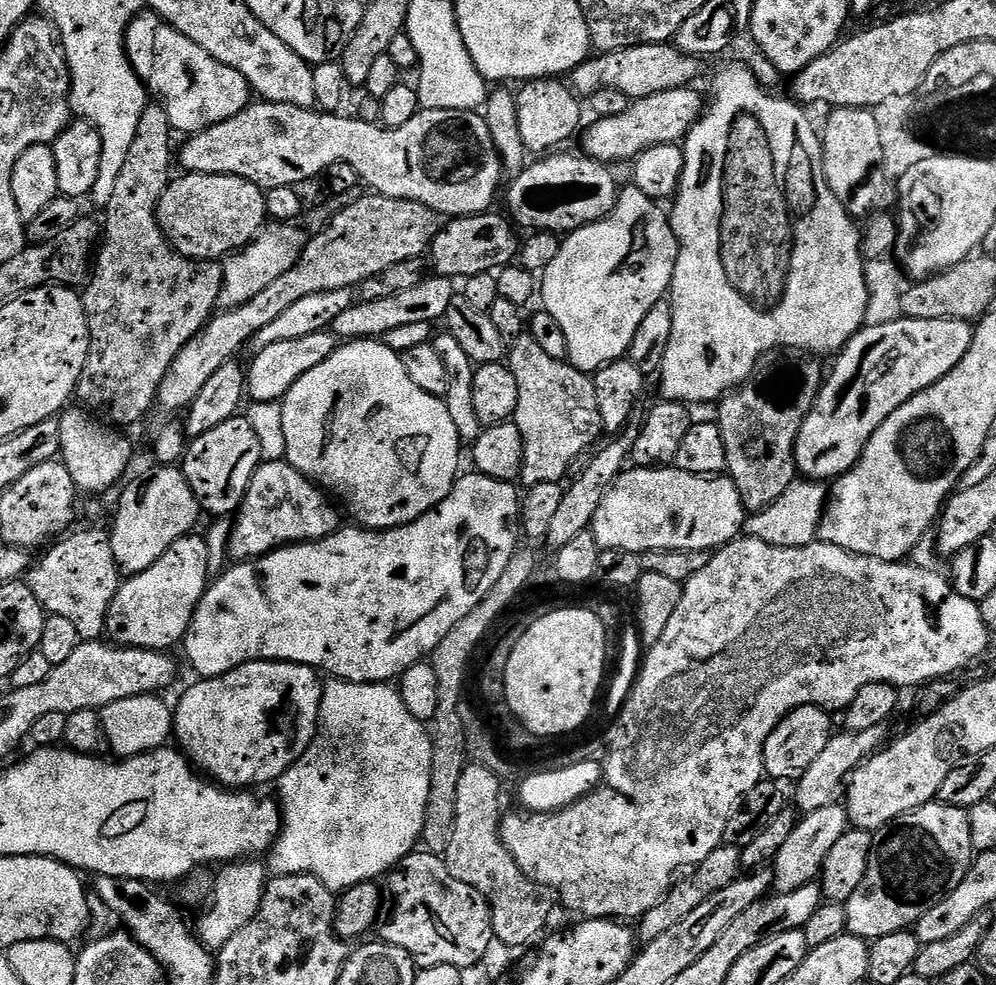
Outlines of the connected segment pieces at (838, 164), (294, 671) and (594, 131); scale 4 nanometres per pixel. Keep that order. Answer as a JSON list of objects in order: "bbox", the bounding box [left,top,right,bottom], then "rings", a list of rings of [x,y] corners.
[{"bbox":[822,109,883,204],"rings":[[[833,109],[825,128],[822,128],[823,172],[831,193],[843,204],[860,190],[872,168],[877,169],[883,160],[879,127],[866,109]]]},{"bbox":[174,662,324,790],"rings":[[[268,662],[260,670],[257,676],[233,688],[220,688],[217,692],[192,688],[181,704],[177,703],[174,708],[174,736],[177,741],[180,739],[181,746],[185,748],[181,749],[189,761],[201,773],[207,774],[215,783],[229,790],[252,790],[255,784],[268,784],[271,780],[282,779],[296,763],[299,765],[309,755],[308,747],[316,736],[316,723],[320,720],[320,699],[324,696],[317,669],[308,668],[305,664]]]},{"bbox":[583,87,704,163],"rings":[[[695,87],[675,88],[629,103],[620,115],[599,117],[584,140],[583,151],[600,163],[635,161],[657,145],[681,143],[692,131],[704,112],[704,101]]]}]

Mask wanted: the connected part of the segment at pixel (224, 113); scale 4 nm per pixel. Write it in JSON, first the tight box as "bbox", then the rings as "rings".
{"bbox":[128,15,250,138],"rings":[[[147,15],[133,19],[128,28],[128,58],[144,87],[168,112],[169,122],[177,133],[185,132],[188,138],[199,136],[201,132],[231,124],[249,111],[250,89],[238,70],[206,54],[202,46],[190,42],[186,34],[159,16]]]}

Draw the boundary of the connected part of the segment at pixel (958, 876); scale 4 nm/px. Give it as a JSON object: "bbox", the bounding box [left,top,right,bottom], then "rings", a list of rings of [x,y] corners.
{"bbox":[848,803,974,942],"rings":[[[940,803],[928,804],[911,817],[912,825],[902,829],[889,842],[888,865],[881,870],[872,889],[870,884],[867,891],[848,901],[848,932],[851,935],[865,942],[875,942],[915,929],[923,916],[962,886],[974,863],[972,818],[955,803]]]}

